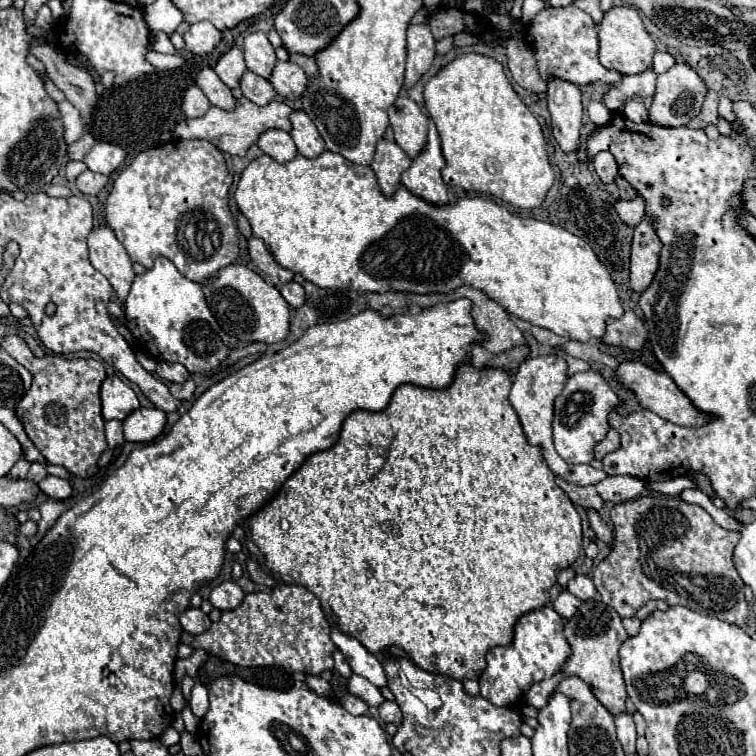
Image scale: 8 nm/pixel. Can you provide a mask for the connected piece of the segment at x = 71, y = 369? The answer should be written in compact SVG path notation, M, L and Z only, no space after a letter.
M6 336L2 348L34 378L32 388L16 406L16 416L30 440L50 464L58 464L78 478L94 476L96 462L108 448L100 404L100 384L106 378L104 364L94 358L62 358L56 354L36 358L20 336Z

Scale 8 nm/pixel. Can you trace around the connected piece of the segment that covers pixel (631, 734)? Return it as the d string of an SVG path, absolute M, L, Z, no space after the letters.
M618 714L614 716L616 722L616 732L618 732L618 740L624 748L626 754L634 752L634 742L636 742L636 726L630 714Z

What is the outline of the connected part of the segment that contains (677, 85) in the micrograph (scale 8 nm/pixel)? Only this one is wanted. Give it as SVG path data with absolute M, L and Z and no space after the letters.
M674 64L668 72L658 76L654 102L650 106L650 122L658 126L684 126L700 112L704 96L706 96L704 80L688 64Z

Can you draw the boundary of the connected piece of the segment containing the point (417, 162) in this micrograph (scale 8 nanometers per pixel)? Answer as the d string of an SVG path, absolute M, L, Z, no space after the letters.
M432 120L428 128L428 144L418 154L410 168L402 174L402 184L414 192L416 196L424 198L426 202L432 204L446 204L448 194L446 194L446 184L440 176L440 170L444 168L444 156L441 151L440 136Z

